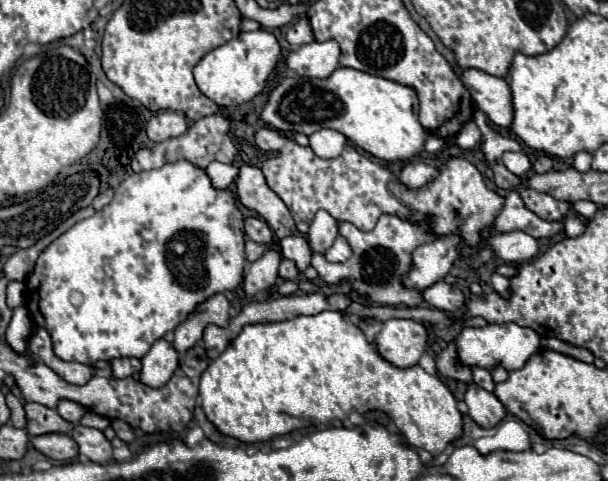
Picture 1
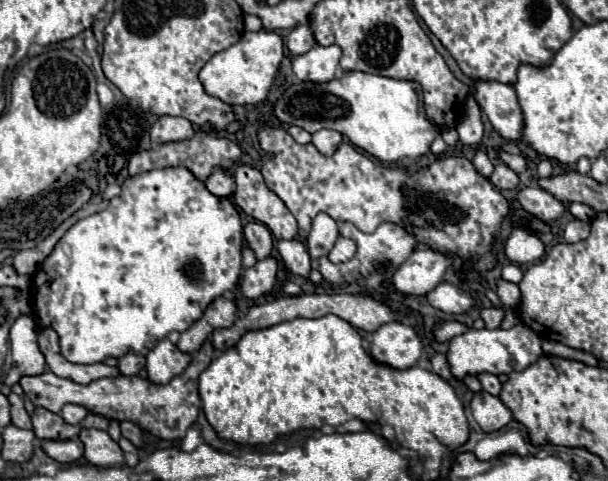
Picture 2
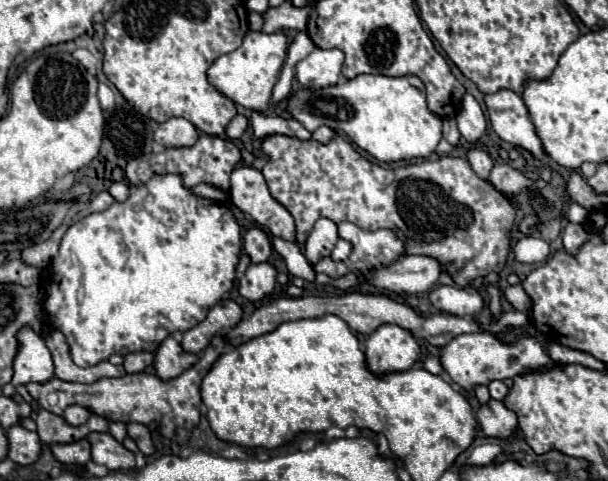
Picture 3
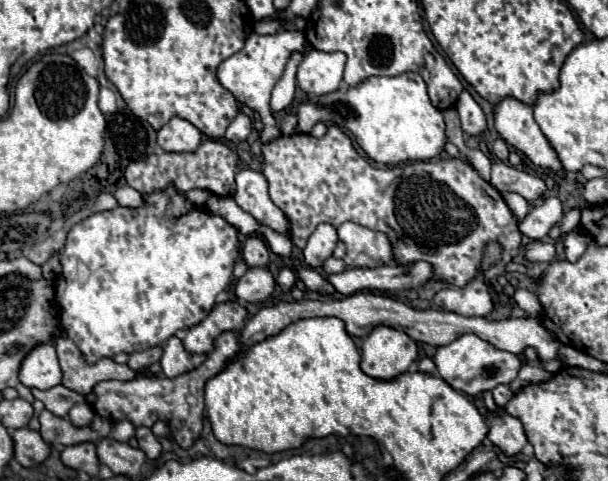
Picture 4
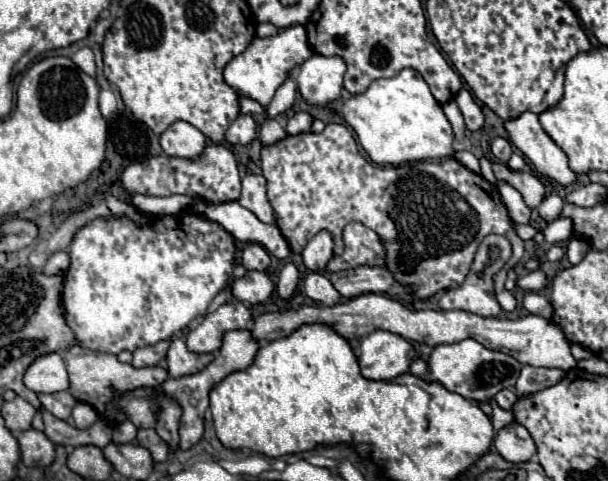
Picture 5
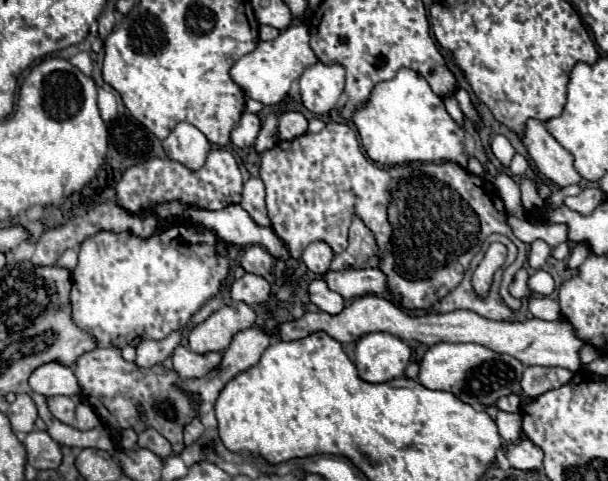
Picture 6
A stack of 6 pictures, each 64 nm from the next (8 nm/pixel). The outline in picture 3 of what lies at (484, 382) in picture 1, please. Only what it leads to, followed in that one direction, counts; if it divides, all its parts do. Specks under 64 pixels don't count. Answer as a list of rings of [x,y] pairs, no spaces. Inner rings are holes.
[[[492,380],[488,384],[488,390],[490,390],[490,396],[494,400],[504,400],[504,396],[508,394],[508,386],[502,382],[502,380]]]

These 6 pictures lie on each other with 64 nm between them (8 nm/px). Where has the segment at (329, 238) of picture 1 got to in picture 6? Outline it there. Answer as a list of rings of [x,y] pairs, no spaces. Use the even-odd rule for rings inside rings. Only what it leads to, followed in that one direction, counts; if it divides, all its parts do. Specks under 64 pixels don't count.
[[[318,240],[318,242],[312,242],[312,244],[304,250],[302,262],[306,264],[306,268],[308,268],[310,272],[314,272],[314,274],[318,274],[318,276],[324,276],[324,274],[328,272],[328,268],[330,268],[332,256],[334,256],[332,248],[330,248],[326,242]]]

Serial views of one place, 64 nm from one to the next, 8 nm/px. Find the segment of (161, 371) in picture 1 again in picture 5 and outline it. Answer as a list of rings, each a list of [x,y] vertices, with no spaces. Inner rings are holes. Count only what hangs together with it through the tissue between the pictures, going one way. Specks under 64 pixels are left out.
[[[170,338],[170,348],[166,352],[166,364],[168,364],[168,376],[178,378],[186,374],[200,372],[206,364],[210,364],[214,356],[212,354],[194,354],[186,348],[186,344],[178,338]]]

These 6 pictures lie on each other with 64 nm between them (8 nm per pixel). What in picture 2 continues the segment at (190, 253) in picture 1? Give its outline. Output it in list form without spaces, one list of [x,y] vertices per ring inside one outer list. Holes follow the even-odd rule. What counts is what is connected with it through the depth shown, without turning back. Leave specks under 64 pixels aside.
[[[162,168],[162,170],[150,170],[142,172],[138,176],[130,176],[122,184],[120,196],[112,198],[106,206],[106,210],[100,210],[88,218],[78,220],[54,246],[50,256],[40,264],[40,278],[38,272],[34,274],[34,284],[32,284],[32,304],[34,304],[34,314],[38,316],[38,324],[52,328],[58,334],[60,342],[60,352],[66,360],[74,364],[96,364],[102,362],[104,358],[120,358],[128,352],[134,354],[146,354],[148,350],[154,348],[154,344],[162,338],[166,338],[168,332],[178,330],[184,332],[190,328],[192,322],[196,322],[206,306],[222,296],[226,290],[232,290],[238,284],[240,270],[242,270],[242,244],[244,244],[244,234],[242,234],[242,222],[238,208],[232,204],[230,198],[220,198],[208,192],[204,180],[198,180],[188,168]]]

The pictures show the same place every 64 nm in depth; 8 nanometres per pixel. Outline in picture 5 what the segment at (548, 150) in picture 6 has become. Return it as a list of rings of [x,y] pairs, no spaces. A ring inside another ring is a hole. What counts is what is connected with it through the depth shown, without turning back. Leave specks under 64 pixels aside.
[[[522,112],[516,118],[504,120],[504,130],[510,142],[536,166],[536,170],[560,184],[572,184],[576,174],[568,168],[566,154],[542,132],[538,116],[532,112]]]

